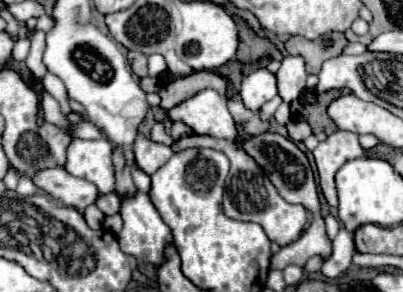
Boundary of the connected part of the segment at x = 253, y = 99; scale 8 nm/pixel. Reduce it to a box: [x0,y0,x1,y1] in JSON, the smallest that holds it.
[240,68,278,110]

